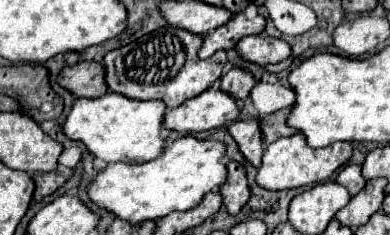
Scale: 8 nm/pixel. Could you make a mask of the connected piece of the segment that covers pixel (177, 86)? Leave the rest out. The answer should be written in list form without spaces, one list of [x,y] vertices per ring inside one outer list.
[[[164,26],[132,44],[116,48],[104,56],[106,82],[112,92],[124,94],[136,100],[164,100],[168,108],[176,108],[188,98],[198,96],[210,88],[224,74],[228,60],[226,50],[216,52],[214,56],[200,60],[198,50],[202,36],[184,32],[184,28]]]

